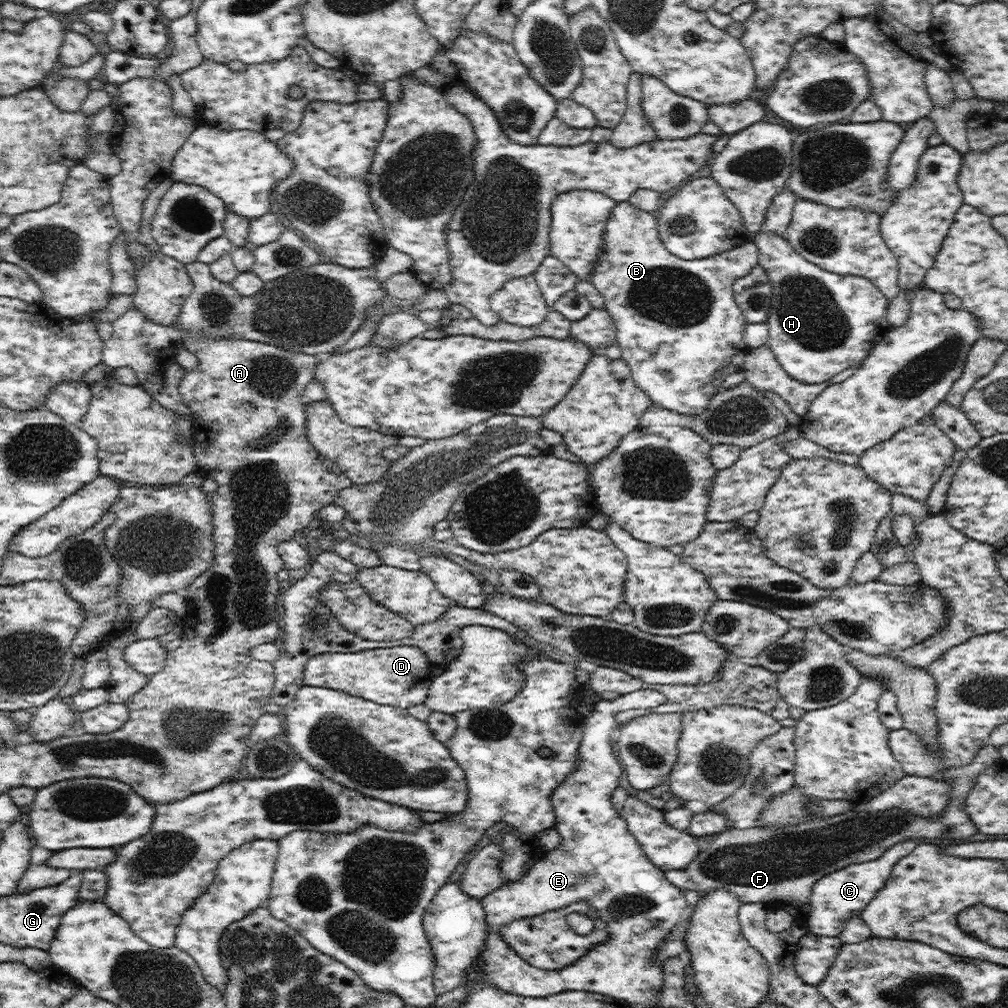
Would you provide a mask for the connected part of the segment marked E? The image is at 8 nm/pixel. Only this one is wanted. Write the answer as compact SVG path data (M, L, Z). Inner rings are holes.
M638 689L615 699L600 699L593 706L593 711L584 718L582 743L578 747L577 769L571 772L550 796L555 812L554 828L560 833L562 844L553 851L545 852L544 858L525 872L525 877L516 882L503 884L498 890L481 898L489 933L480 959L483 962L485 978L500 990L528 998L582 990L619 998L628 1004L645 1004L645 1006L655 1004L656 998L659 998L664 984L664 973L661 966L655 963L655 956L660 943L680 924L690 904L686 901L684 890L674 886L665 877L662 869L648 861L642 846L628 830L626 820L619 815L619 811L614 810L612 794L618 789L618 780L623 768L612 752L611 742L617 733L615 714L630 709L654 708L666 700L667 697L658 690ZM580 901L586 902L599 913L606 925L607 939L603 943L591 946L589 951L573 965L555 971L536 968L520 958L503 939L501 928L515 920L544 914Z

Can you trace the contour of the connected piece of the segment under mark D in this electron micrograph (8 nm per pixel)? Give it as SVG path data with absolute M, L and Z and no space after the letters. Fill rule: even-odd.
M394 643L388 647L360 652L322 653L309 658L303 670L306 686L340 690L366 700L409 709L425 702L432 679L433 664L417 646Z

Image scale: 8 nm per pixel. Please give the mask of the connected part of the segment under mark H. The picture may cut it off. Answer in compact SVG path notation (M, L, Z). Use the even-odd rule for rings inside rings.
M757 233L753 241L758 248L759 266L764 268L772 285L767 345L792 379L807 384L822 383L843 370L858 367L874 345L893 329L886 319L889 299L870 280L823 270L794 251L786 235Z

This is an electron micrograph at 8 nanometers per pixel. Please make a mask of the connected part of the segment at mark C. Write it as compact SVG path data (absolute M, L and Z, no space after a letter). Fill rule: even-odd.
M907 840L890 846L874 861L860 862L846 866L844 869L819 878L813 886L810 895L810 914L806 920L810 933L818 936L838 937L845 929L846 923L853 916L861 916L863 910L870 904L878 891L890 878L894 865L907 854L910 854L918 845L918 840Z

